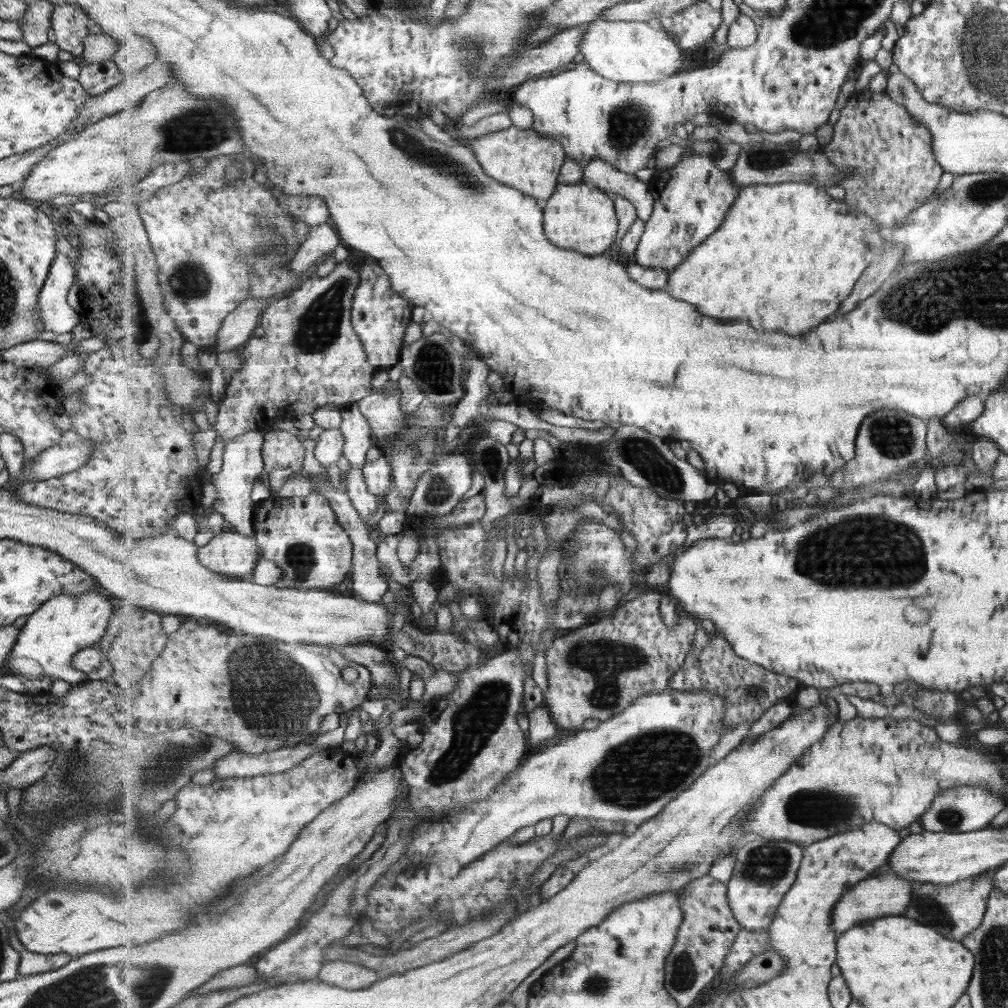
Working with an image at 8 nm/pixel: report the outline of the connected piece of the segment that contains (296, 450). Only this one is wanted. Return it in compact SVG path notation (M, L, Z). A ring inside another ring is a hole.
M267 429L262 448L265 471L289 468L301 472L307 448L291 431Z

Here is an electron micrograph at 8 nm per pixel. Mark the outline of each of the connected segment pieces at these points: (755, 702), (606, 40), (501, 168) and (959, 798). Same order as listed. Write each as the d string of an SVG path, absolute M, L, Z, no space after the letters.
M715 632L700 653L689 654L679 672L670 679L670 686L680 691L707 690L719 693L726 698L727 712L724 716L724 725L727 730L737 728L743 722L755 722L779 701L786 700L791 694L799 690L796 678L776 673L764 666L749 662L741 658L721 634Z
M601 18L588 24L581 54L584 62L605 78L615 82L640 84L662 81L689 70L691 60L690 54L683 54L671 34L652 22L607 21Z
M517 126L472 139L468 143L491 178L531 195L541 202L542 207L558 188L558 178L568 157L561 142L541 135L537 130L521 130Z
M954 786L940 792L933 806L922 816L920 822L924 831L938 833L963 833L985 829L998 813L1005 808L1005 798L986 790L985 786Z

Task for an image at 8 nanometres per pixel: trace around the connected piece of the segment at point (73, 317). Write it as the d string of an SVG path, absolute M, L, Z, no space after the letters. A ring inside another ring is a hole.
M57 251L38 294L38 311L44 330L53 334L73 333L80 328L78 313L65 301L69 286L74 284L73 260Z

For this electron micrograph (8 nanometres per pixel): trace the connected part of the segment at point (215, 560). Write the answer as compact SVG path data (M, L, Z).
M226 528L218 531L209 544L200 547L198 557L203 563L203 566L206 566L209 570L227 574L227 576L240 577L242 580L251 578L254 568L258 564L258 560L262 558L261 550L257 546L255 537L247 537L246 535Z

